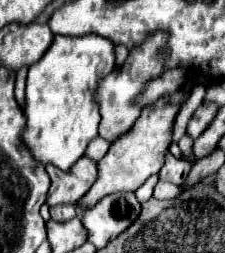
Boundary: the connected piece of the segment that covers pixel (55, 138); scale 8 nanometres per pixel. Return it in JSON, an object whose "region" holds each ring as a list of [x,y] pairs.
{"region":[[[56,34],[44,56],[28,68],[24,108],[26,130],[22,138],[34,158],[42,164],[56,164],[60,170],[70,170],[70,166],[86,152],[90,140],[98,136],[102,118],[94,92],[100,78],[114,70],[114,48],[116,44],[100,34]]]}

